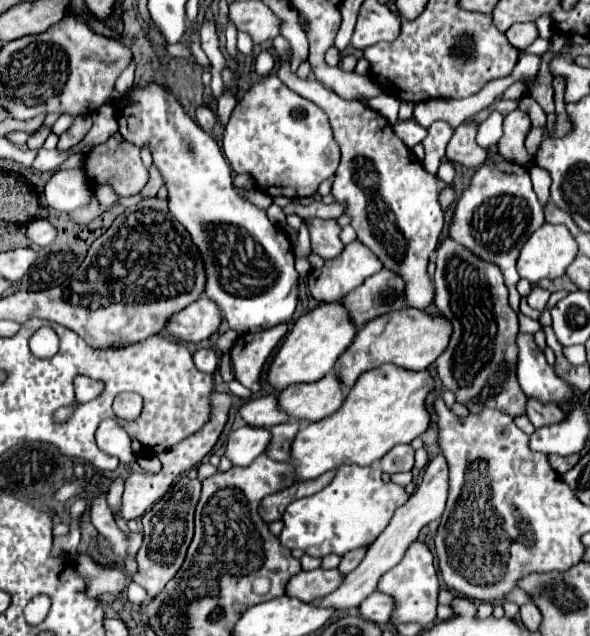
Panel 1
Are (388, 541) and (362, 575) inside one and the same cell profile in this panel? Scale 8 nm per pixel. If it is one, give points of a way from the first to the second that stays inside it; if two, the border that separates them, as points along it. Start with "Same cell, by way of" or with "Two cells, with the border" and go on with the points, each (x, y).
Same cell, by way of (379, 560)

